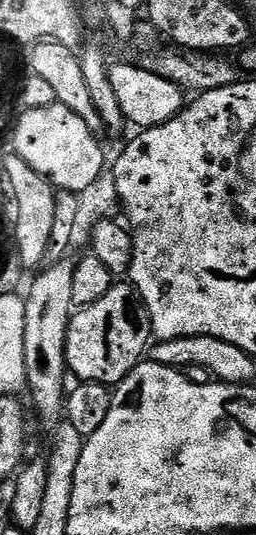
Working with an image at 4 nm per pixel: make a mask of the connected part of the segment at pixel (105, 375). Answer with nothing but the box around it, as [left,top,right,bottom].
[65,285,151,387]

